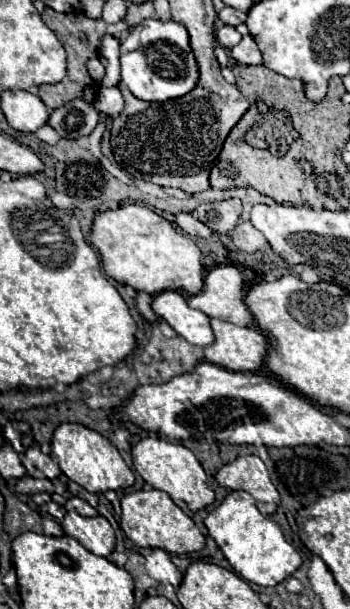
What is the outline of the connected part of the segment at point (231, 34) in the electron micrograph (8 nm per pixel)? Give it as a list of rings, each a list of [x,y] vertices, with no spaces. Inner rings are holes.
[[[225,25],[225,27],[221,27],[221,29],[217,31],[217,45],[225,47],[225,49],[235,47],[239,41],[241,41],[241,33],[239,33],[235,27]]]

